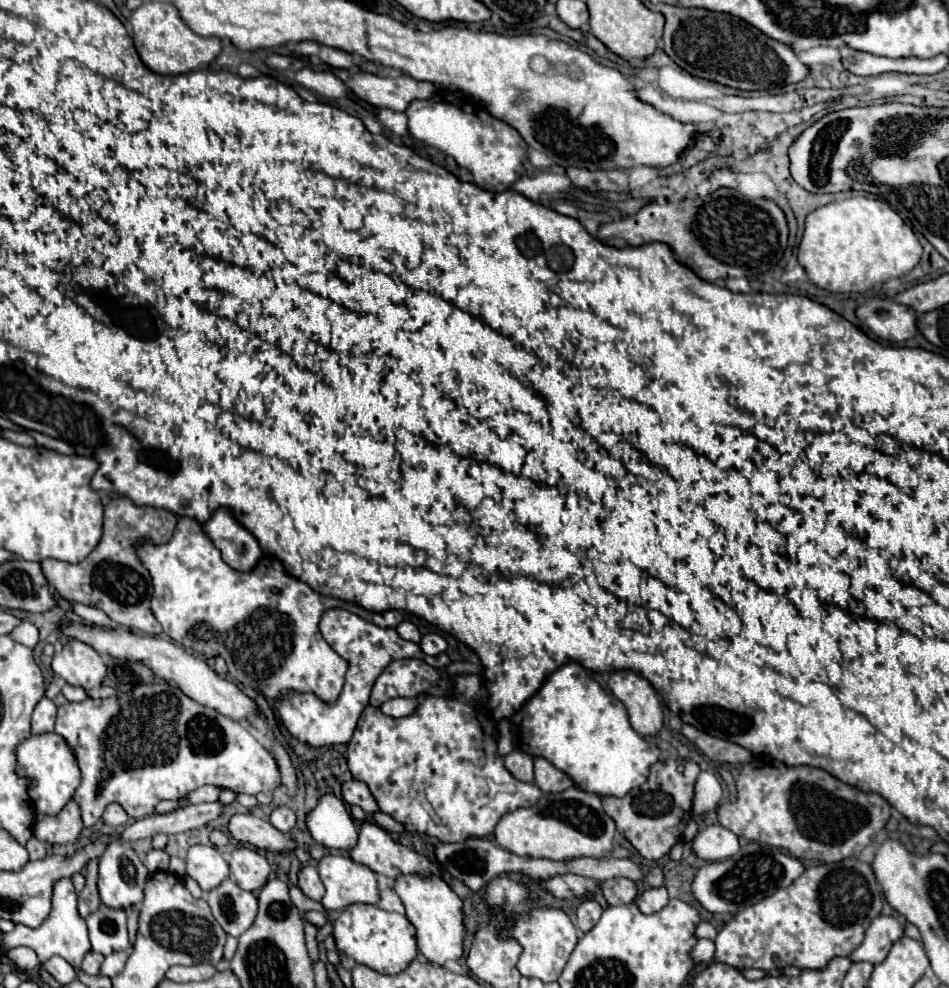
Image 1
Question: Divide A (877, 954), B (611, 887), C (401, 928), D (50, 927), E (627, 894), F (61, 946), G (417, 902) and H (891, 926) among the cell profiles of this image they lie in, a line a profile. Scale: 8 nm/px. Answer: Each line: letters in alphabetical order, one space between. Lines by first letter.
A H
B E
C
D F
G

